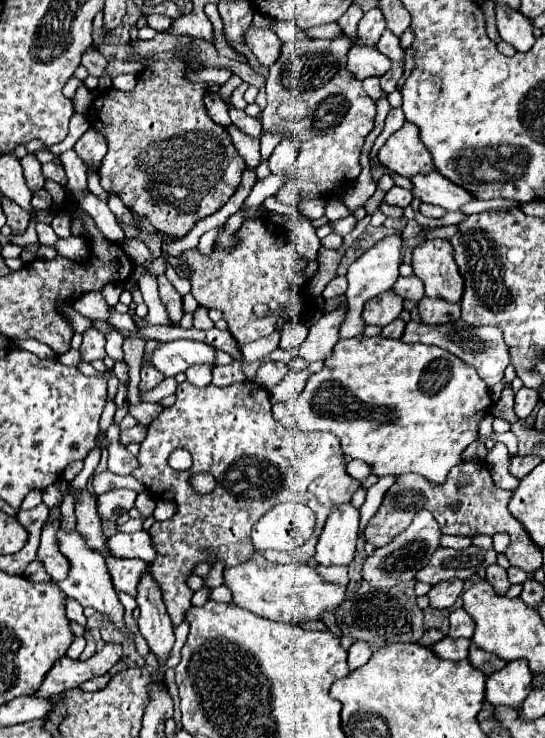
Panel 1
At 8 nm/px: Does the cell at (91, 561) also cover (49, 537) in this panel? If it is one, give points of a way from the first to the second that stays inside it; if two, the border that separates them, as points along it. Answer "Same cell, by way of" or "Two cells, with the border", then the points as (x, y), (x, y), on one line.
Two cells, with the border (56, 582), (67, 579), (71, 569), (70, 561), (65, 558), (58, 542), (57, 534), (61, 527)

